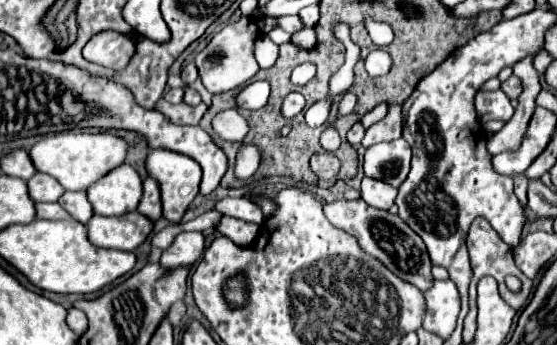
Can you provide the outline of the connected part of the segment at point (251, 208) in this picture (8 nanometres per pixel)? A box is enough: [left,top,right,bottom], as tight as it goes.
[215,197,264,225]

